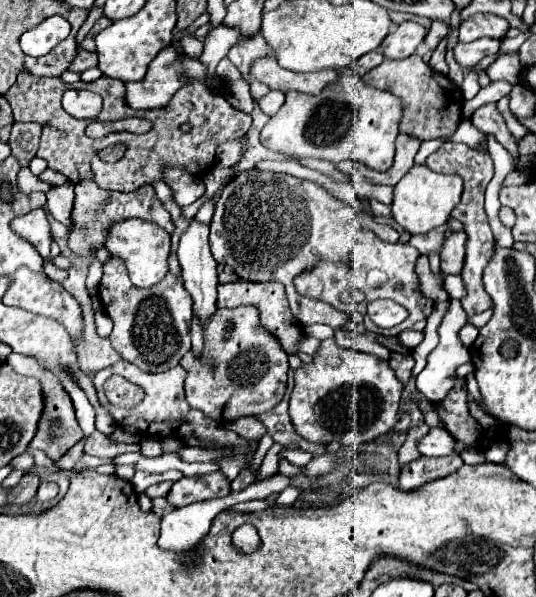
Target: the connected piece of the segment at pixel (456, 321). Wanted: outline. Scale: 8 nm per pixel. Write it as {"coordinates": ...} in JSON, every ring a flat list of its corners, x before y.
{"coordinates":[[452,304,448,308,448,314,444,316,440,328,438,328,438,334,440,334,440,344,430,352,428,356,428,364,426,368,416,376,416,386,420,388,420,392,432,402,432,404,438,404,446,394,448,390,452,388,452,380,456,376,456,368,464,362,470,362,470,354,468,354,468,348,460,342,460,328,468,322,468,316,464,312,464,308,460,304]]}

